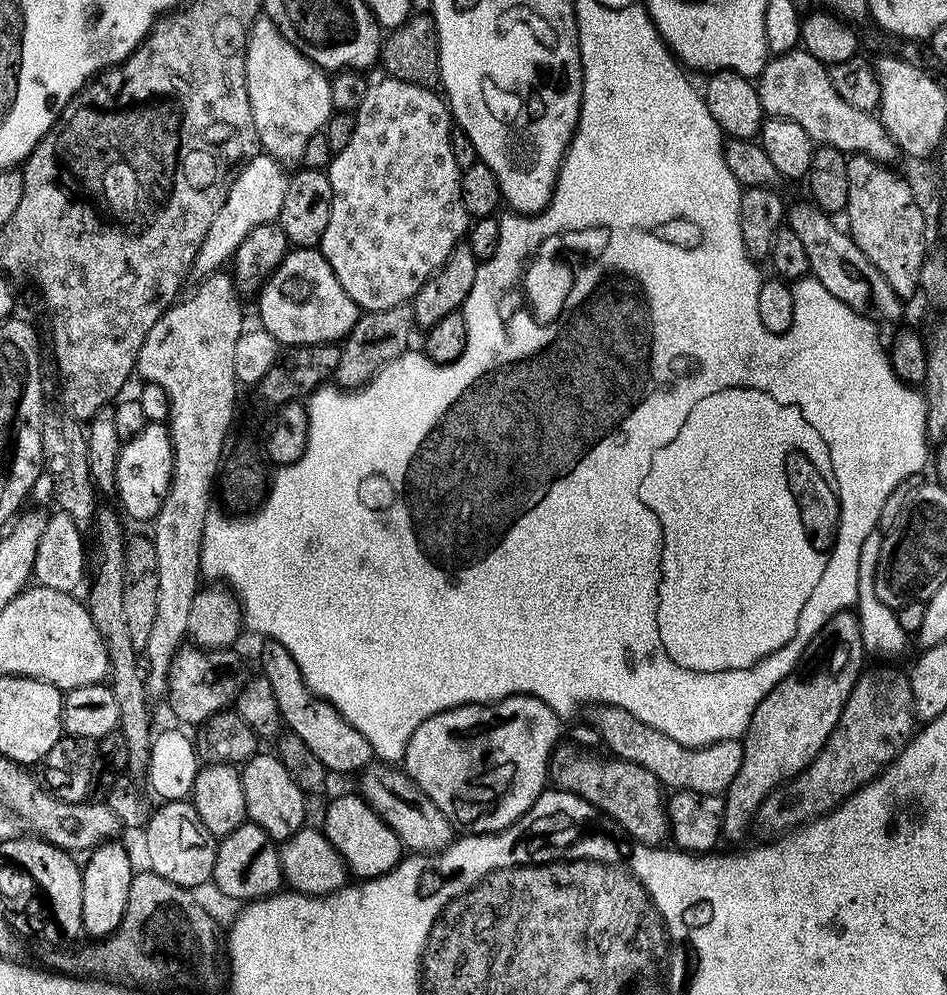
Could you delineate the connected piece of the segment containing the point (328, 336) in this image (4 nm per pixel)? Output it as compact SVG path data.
M292 248L276 271L268 277L258 293L260 299L260 320L265 332L269 332L281 345L330 344L345 339L362 315L362 310L342 290L342 282L334 274L330 262L316 248Z

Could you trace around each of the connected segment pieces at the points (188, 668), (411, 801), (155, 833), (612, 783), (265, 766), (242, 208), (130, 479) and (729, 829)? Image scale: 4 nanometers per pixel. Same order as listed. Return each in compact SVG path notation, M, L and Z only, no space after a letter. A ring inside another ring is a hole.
M181 646L178 649L168 671L166 694L172 698L172 712L181 720L181 725L201 726L212 715L235 705L240 691L244 689L246 675L243 662L234 653L232 650L209 650L195 646Z
M373 762L359 773L359 795L398 834L401 844L412 854L435 854L448 847L454 839L454 825L418 785L409 778L407 772L388 762Z
M191 799L165 800L159 805L161 808L151 813L148 823L142 829L144 835L144 852L148 855L147 867L151 871L157 872L162 878L174 882L179 888L197 890L205 883L211 881L214 874L214 864L216 862L217 837L213 836L206 828L202 818L199 817L198 810L195 809Z
M561 743L552 753L551 783L557 789L576 792L584 800L588 800L603 815L605 812L610 819L617 820L634 839L640 840L636 842L641 845L663 845L670 836L664 784L650 770L640 765L604 756L591 756L590 753L583 752L572 744Z
M260 750L239 769L242 789L245 791L247 819L266 830L272 840L283 842L305 827L308 804L304 801L307 800L306 793L298 786L298 782L294 782L294 778L290 778L290 770L282 766L279 756L268 752Z
M267 154L255 156L237 171L236 180L232 183L230 194L214 218L214 226L206 234L196 260L192 263L193 273L205 278L214 272L221 271L235 256L238 246L254 230L254 226L273 223L282 210L282 198L286 198L289 177L284 176L285 169L280 161Z
M149 422L133 440L120 449L117 460L115 495L136 520L155 521L172 485L172 433L164 422Z
M845 610L834 614L818 630L818 634L808 644L804 652L804 659L792 675L787 676L754 710L752 721L747 732L742 737L744 757L738 774L730 782L727 791L723 793L726 814L724 815L724 836L727 839L740 840L753 827L755 814L762 806L762 802L775 788L788 783L810 762L814 762L821 750L826 746L830 734L838 726L840 715L844 713L846 702L852 693L852 687L865 671L866 651L863 646L862 634L859 628L859 618L852 610Z

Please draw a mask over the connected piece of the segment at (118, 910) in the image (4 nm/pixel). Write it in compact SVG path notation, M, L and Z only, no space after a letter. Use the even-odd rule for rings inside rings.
M119 839L105 840L97 848L87 853L82 864L80 878L80 897L82 898L83 931L89 932L89 937L103 938L111 936L120 927L122 918L126 914L126 906L130 898L130 886L134 875L132 856L124 844L119 844Z

